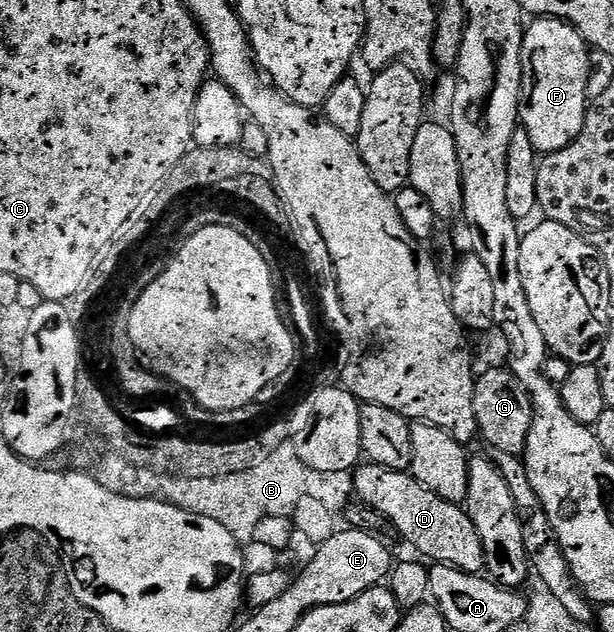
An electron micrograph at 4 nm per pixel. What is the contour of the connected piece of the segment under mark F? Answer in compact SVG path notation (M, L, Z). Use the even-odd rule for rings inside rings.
M536 17L527 24L522 45L519 126L529 134L538 153L562 149L582 133L590 102L588 54L588 44L565 20Z

